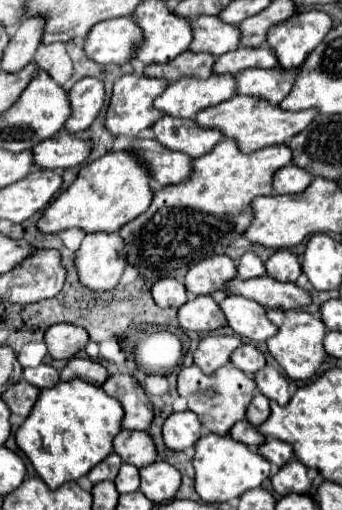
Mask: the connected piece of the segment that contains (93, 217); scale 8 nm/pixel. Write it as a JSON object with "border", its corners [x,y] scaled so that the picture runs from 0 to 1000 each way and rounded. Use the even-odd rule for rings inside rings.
{"border":[[[322,296],[234,331],[222,355],[129,414],[111,445],[129,457],[175,457],[205,445],[234,445],[251,457],[345,453],[439,406],[450,382],[439,355],[439,331],[409,308],[398,308],[398,300]]]}

